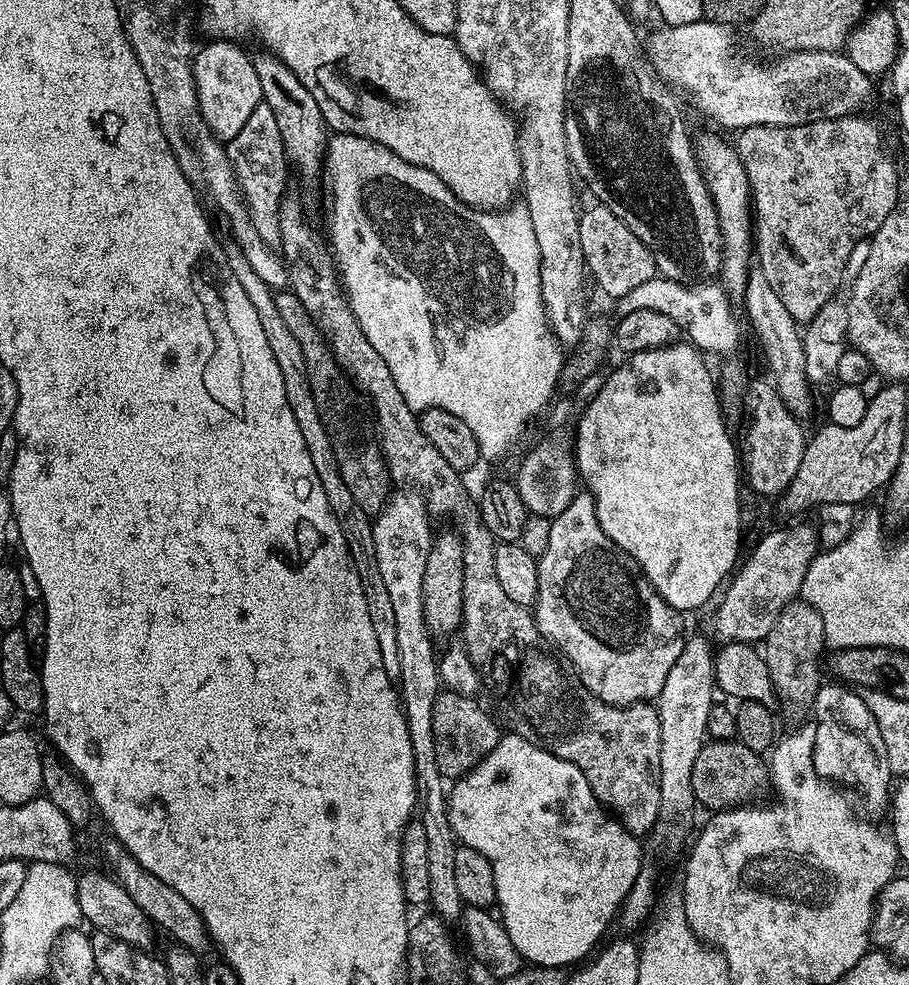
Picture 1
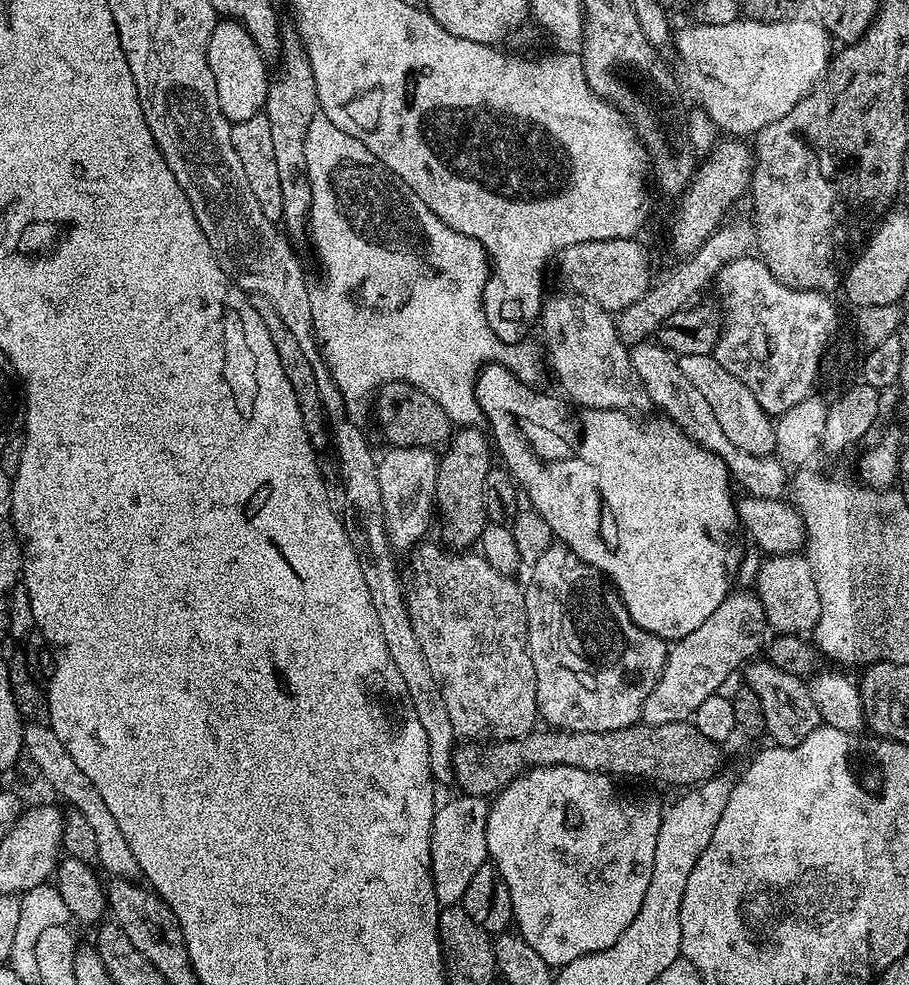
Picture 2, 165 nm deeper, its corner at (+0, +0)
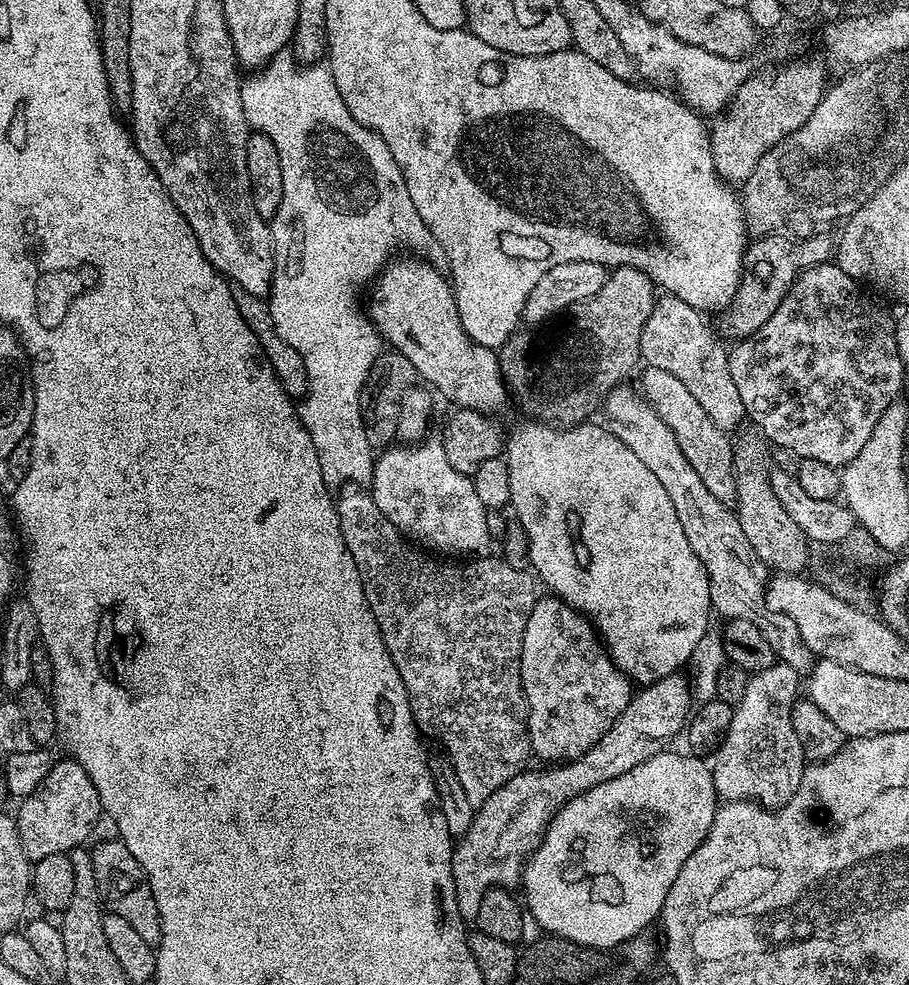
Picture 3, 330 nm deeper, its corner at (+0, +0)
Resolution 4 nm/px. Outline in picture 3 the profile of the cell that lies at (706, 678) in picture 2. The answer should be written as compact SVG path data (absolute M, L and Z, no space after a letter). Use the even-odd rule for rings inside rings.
M673 674L643 685L610 730L579 760L540 766L544 768L537 772L521 770L486 798L483 807L492 808L492 820L488 816L473 815L470 830L455 841L452 849L454 890L458 894L458 910L465 918L478 914L486 890L512 890L515 884L517 887L521 883L529 855L565 802L610 778L618 778L618 774L626 774L626 770L634 770L634 766L665 751L666 744L660 740L668 740L679 732L681 735L694 704L689 677L682 675Z

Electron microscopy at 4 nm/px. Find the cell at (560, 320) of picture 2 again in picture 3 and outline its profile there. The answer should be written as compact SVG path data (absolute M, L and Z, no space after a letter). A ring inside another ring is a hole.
M624 387L613 388L604 400L602 412L608 415L607 423L616 437L626 442L630 450L634 450L642 466L646 466L646 470L650 470L650 474L662 482L670 502L674 502L674 510L678 513L678 522L682 522L686 542L690 542L690 548L694 554L698 554L698 562L702 562L706 570L706 578L710 578L713 609L717 613L721 612L728 620L752 620L770 642L779 663L790 666L797 674L811 672L814 657L806 642L802 642L798 626L768 606L766 589L770 579L769 569L754 554L754 546L750 546L746 539L735 511L729 505L718 502L718 498L706 490L694 466L686 462L686 454L682 454L682 446L678 446L674 430L670 430L670 426L658 418L652 405L638 395L635 387Z

